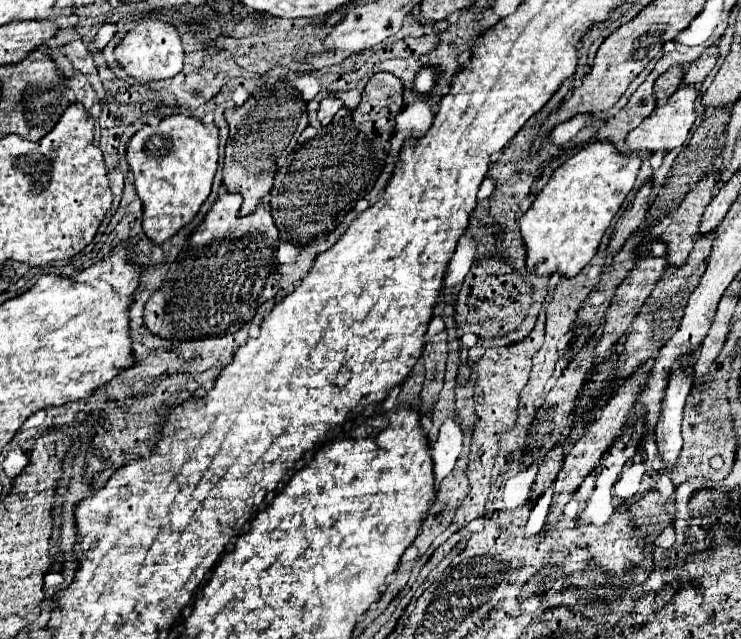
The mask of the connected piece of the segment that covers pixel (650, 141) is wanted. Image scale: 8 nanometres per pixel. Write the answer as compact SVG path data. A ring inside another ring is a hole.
M684 86L678 88L670 100L662 106L658 106L650 118L646 118L646 122L642 122L642 126L634 128L628 136L626 136L626 146L630 152L670 152L674 148L680 148L686 142L688 130L692 126L692 122L696 120L694 116L694 100L698 96L698 90L694 86Z

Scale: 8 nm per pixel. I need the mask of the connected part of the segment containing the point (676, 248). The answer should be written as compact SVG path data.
M712 172L704 176L692 190L686 194L678 210L674 212L670 226L666 232L660 236L662 242L668 246L668 264L670 266L682 266L686 262L692 246L694 246L694 236L698 234L698 222L704 214L704 208L708 202L718 194L718 174Z

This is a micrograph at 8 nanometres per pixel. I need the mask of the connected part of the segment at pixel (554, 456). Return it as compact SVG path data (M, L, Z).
M558 444L548 454L548 458L542 462L542 466L538 470L538 476L536 476L532 486L534 500L537 500L546 491L546 488L554 482L554 478L558 476L558 470L562 466L562 460L564 460L564 456L562 456L562 444Z

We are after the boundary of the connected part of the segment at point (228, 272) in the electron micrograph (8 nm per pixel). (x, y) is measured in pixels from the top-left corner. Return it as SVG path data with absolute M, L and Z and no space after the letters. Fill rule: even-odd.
M224 194L216 200L212 210L206 214L204 222L190 236L188 246L182 250L182 262L174 262L168 270L168 276L144 308L144 322L152 334L174 340L198 340L214 338L240 330L252 316L258 312L260 304L268 298L274 298L278 292L274 270L276 270L276 248L278 248L278 230L270 216L270 204L260 204L252 214L238 218L242 198L240 194Z

